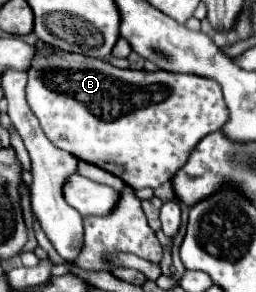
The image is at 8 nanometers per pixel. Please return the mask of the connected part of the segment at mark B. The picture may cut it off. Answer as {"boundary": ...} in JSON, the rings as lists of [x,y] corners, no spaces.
{"boundary":[[[37,49],[39,57],[35,57],[35,65],[31,65],[29,73],[29,83],[27,83],[27,103],[31,107],[31,111],[35,113],[35,117],[41,123],[41,129],[45,131],[45,135],[49,137],[51,143],[55,143],[59,149],[69,151],[71,155],[75,155],[77,159],[97,165],[109,173],[113,173],[115,177],[119,177],[125,185],[133,187],[133,189],[143,189],[143,187],[151,187],[157,189],[159,185],[163,185],[165,181],[169,181],[179,167],[185,165],[189,153],[195,149],[195,145],[209,133],[221,129],[227,123],[227,105],[223,101],[223,93],[221,87],[211,81],[211,79],[203,79],[197,75],[181,75],[181,73],[167,73],[167,71],[133,71],[133,69],[119,69],[115,65],[111,65],[109,61],[101,61],[101,59],[91,59],[87,55],[81,53],[67,53],[61,49]]]}

